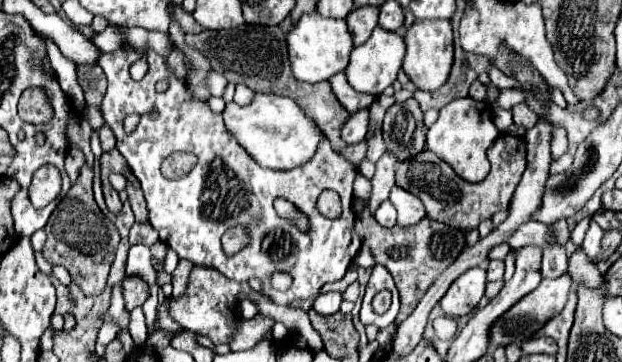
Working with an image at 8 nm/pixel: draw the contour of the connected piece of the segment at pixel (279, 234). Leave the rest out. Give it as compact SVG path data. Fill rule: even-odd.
M121 48L117 52L101 53L98 64L103 68L105 76L107 76L107 92L105 92L105 100L103 100L103 118L107 122L107 126L115 132L117 138L117 150L125 156L125 160L129 162L129 168L133 170L133 174L137 176L137 180L141 182L143 194L145 194L145 202L147 202L147 210L149 210L149 222L151 226L159 232L159 240L165 242L169 248L173 248L181 258L191 260L197 266L205 266L205 268L217 268L221 274L225 274L231 280L237 282L249 282L251 278L261 280L261 288L263 294L275 302L275 304L283 304L289 306L295 300L307 300L311 296L315 296L323 284L327 282L335 282L337 278L343 278L347 272L349 262L353 262L355 254L359 252L361 246L357 246L357 238L353 236L353 226L355 226L355 212L353 212L353 178L357 172L353 172L353 168L349 168L349 164L345 164L345 160L341 160L341 156L337 156L331 146L329 140L325 140L325 144L321 144L317 156L313 160L309 160L309 164L303 164L301 168L293 168L289 172L273 172L273 170L263 170L239 144L237 140L233 140L233 136L229 136L229 132L225 130L225 126L221 124L221 116L213 114L205 102L193 102L191 100L191 92L187 88L185 82L177 80L177 78L169 78L169 72L165 68L165 58L159 56L153 50L131 50L131 48ZM141 56L147 56L147 64L149 70L143 76L143 80L133 80L129 74L129 66L133 66L137 60L141 60ZM159 80L169 80L169 88L165 92L155 92L155 82ZM151 110L157 110L157 118L153 120L149 116ZM139 112L141 120L137 124L137 128L127 134L123 130L123 120L125 116ZM173 152L193 152L199 158L199 164L185 176L179 180L167 180L161 174L161 162L171 156ZM331 188L335 192L339 192L341 202L343 202L343 214L335 220L325 218L315 202L317 196L325 190ZM275 196L287 196L301 212L309 214L311 222L313 222L313 230L311 232L301 232L297 226L289 224L287 220L279 218L273 210L273 198ZM237 224L245 224L251 226L251 240L255 240L255 244L247 244L245 250L233 254L233 256L225 256L223 248L221 248L221 236L227 228L237 226ZM273 270L285 270L293 276L293 286L289 292L277 292L269 286L269 276Z

